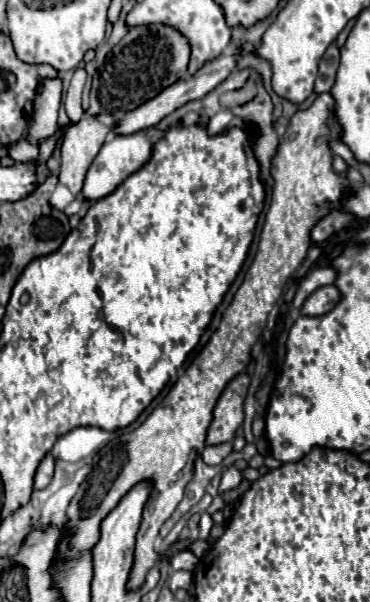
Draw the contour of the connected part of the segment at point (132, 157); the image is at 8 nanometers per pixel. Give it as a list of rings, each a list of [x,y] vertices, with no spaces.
[[[137,131],[133,135],[113,135],[111,139],[107,139],[107,143],[103,143],[99,155],[95,157],[95,163],[87,171],[83,195],[91,201],[97,201],[97,199],[113,193],[119,183],[123,183],[131,173],[141,169],[151,159],[151,147],[153,147],[153,143],[149,141],[147,131]]]

